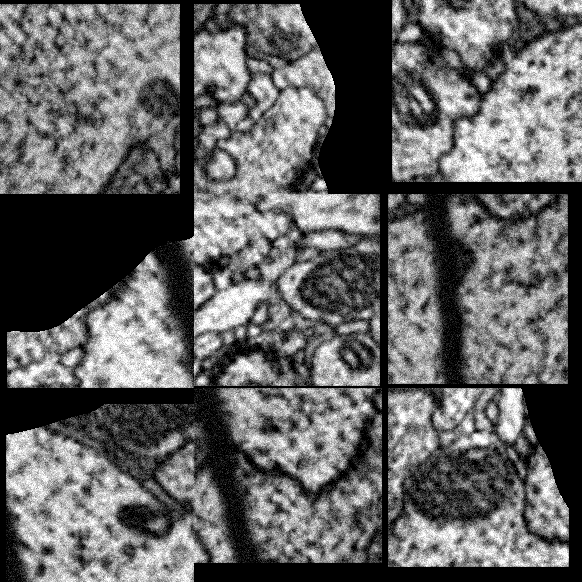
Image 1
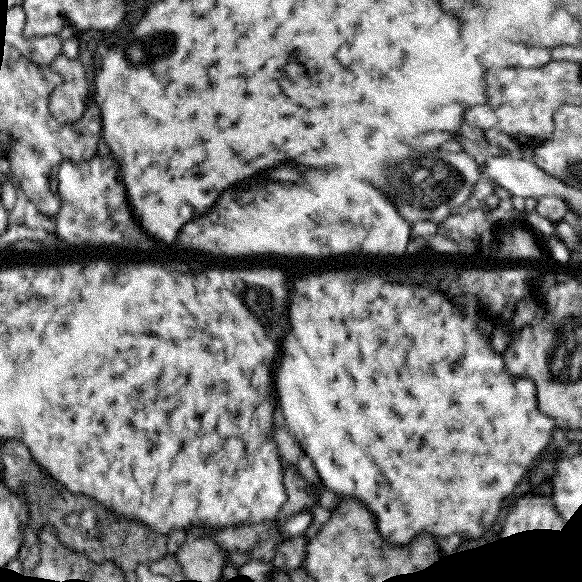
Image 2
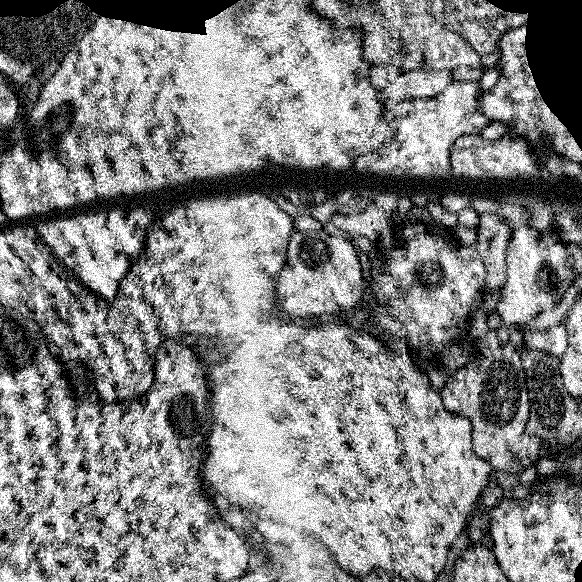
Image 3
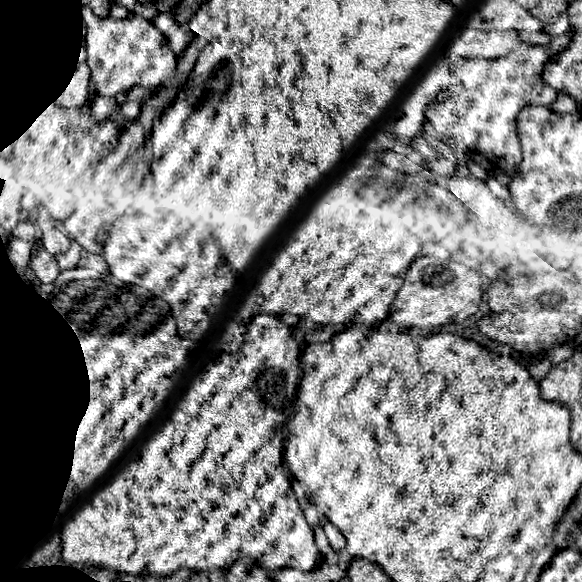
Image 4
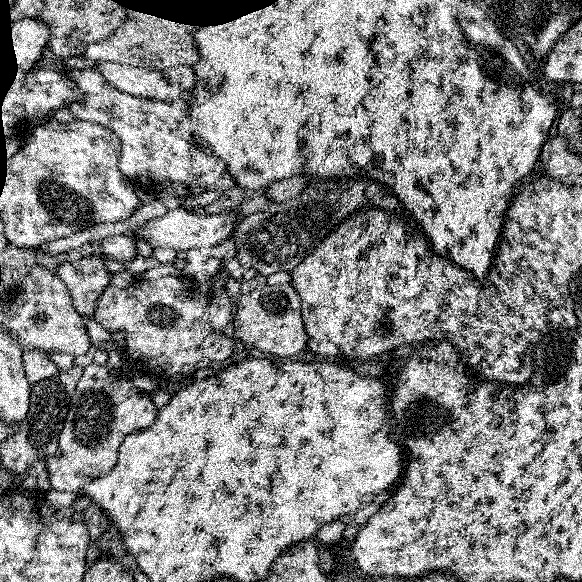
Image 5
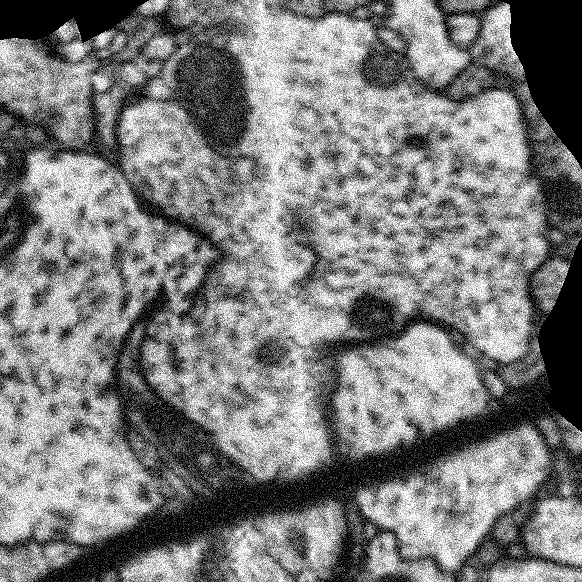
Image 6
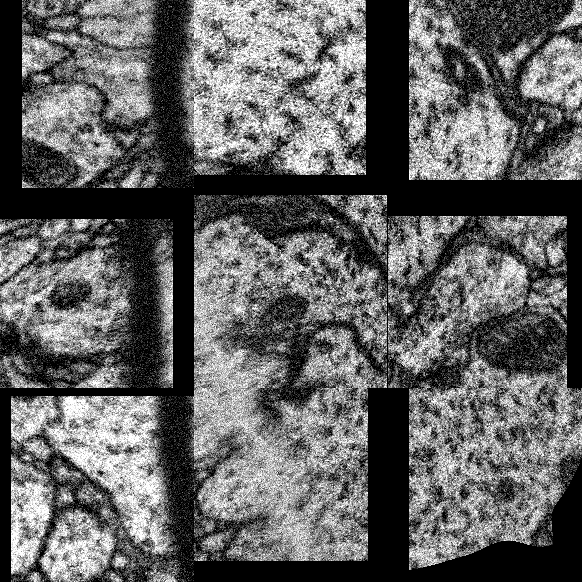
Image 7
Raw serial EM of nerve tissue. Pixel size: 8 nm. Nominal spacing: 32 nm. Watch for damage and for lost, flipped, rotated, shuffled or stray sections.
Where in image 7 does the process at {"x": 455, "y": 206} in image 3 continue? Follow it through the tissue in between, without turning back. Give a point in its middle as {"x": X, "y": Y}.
{"x": 54, "y": 226}

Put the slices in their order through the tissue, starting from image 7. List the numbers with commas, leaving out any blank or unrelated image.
7, 6, 5, 4, 3, 2, 1

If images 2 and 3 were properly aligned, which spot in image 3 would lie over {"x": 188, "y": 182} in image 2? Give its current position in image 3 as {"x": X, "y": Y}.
{"x": 113, "y": 226}

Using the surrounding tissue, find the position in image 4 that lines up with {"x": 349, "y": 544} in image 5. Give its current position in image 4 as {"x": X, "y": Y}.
{"x": 320, "y": 547}

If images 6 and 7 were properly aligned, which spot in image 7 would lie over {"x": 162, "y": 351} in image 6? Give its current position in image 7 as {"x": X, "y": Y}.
{"x": 323, "y": 255}

